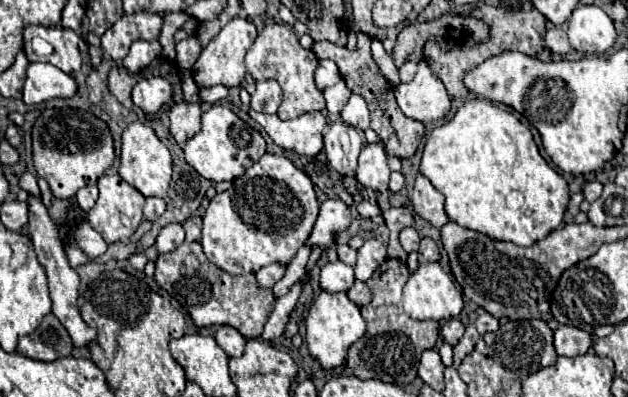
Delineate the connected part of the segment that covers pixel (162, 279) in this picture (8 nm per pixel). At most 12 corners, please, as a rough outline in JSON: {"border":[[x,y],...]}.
{"border":[[201,216],[155,262],[155,282],[195,326],[259,338],[273,290],[201,248]]}

